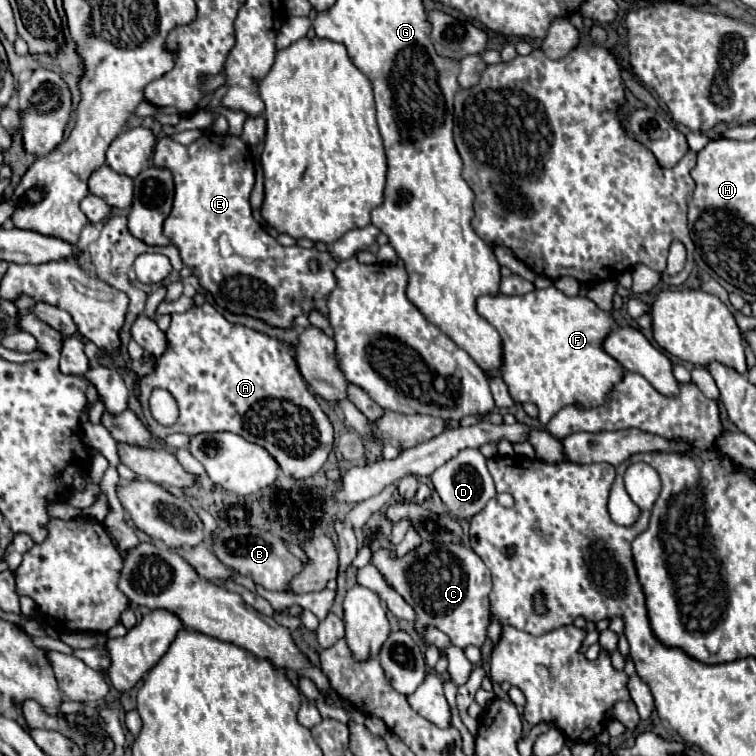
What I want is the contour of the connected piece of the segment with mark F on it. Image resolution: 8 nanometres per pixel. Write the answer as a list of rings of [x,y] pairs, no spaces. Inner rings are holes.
[[[549,286],[523,296],[479,296],[477,312],[501,336],[501,378],[511,398],[519,404],[537,404],[541,426],[567,404],[581,402],[587,408],[603,404],[623,376],[623,366],[601,348],[615,320],[589,298],[567,298],[561,290]]]

